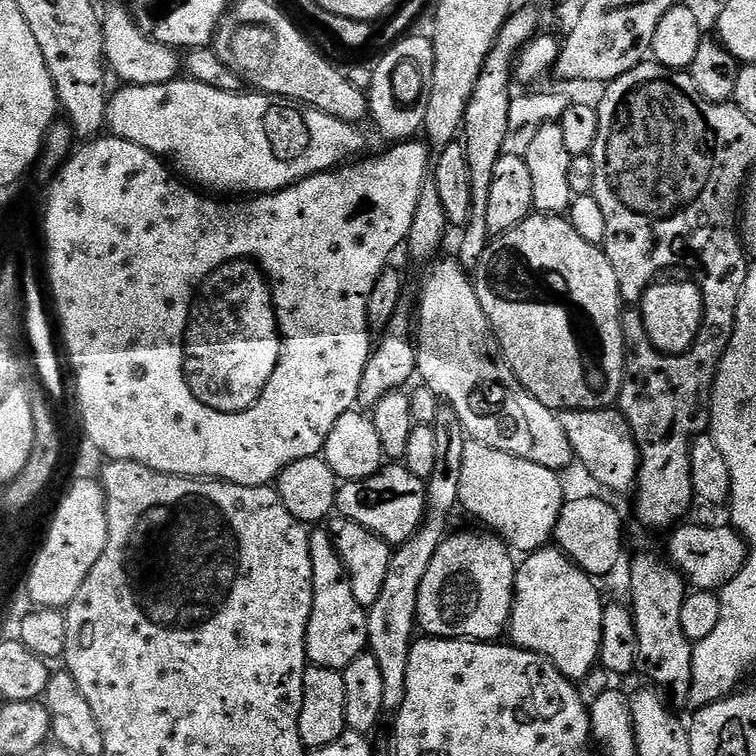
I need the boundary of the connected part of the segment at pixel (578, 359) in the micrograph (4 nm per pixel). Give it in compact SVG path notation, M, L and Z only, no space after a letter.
M533 214L519 224L514 230L504 232L500 236L492 236L486 246L486 254L476 264L474 269L474 283L478 302L482 302L482 310L486 310L486 318L492 323L492 329L496 335L496 341L500 344L500 351L508 360L508 365L514 370L514 374L522 382L542 406L553 410L571 410L574 408L607 408L615 405L620 398L620 387L624 381L624 362L626 353L624 350L624 322L622 319L622 305L620 302L620 287L618 286L618 274L614 266L608 261L603 247L586 242L578 230L568 223L567 219L560 216L547 214Z

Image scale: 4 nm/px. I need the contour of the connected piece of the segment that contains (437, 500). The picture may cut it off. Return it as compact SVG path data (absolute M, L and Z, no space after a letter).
M447 406L437 407L434 427L438 438L438 455L434 474L430 474L426 482L428 510L424 513L420 529L393 551L390 570L386 570L386 582L382 582L382 590L378 593L378 602L367 609L367 651L378 661L383 683L382 702L388 714L399 712L406 698L406 666L410 666L410 650L418 632L416 611L422 578L426 578L426 570L430 570L430 562L434 562L438 546L449 535L448 515L457 511L460 503L458 482L462 482L462 450L466 439L464 427L458 414L454 414L454 410Z

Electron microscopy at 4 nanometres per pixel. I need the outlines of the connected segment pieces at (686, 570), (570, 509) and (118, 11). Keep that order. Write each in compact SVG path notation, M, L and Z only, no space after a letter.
M687 524L677 527L671 533L673 536L668 540L667 559L693 589L716 592L725 588L731 580L738 578L742 566L748 561L747 542L731 526L707 528L704 524Z
M576 496L565 499L558 514L555 547L565 552L586 575L593 578L608 576L620 564L624 552L624 520L612 504L596 496Z
M127 7L112 8L108 13L105 11L102 19L104 58L107 67L113 68L115 73L118 74L118 78L123 80L125 85L152 86L177 79L182 68L182 60L177 49L169 48L166 44L160 44L157 40L151 40L136 24L136 19L133 18Z

